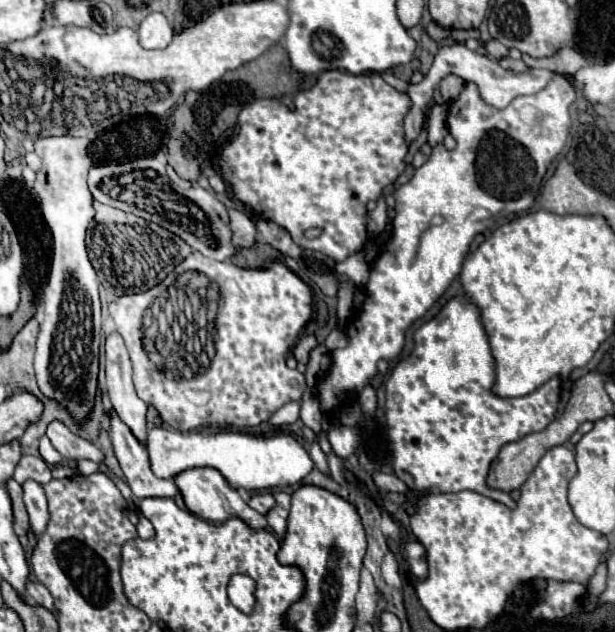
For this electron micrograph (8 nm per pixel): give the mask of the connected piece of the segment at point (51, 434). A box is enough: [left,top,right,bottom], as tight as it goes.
[46,421,102,461]

